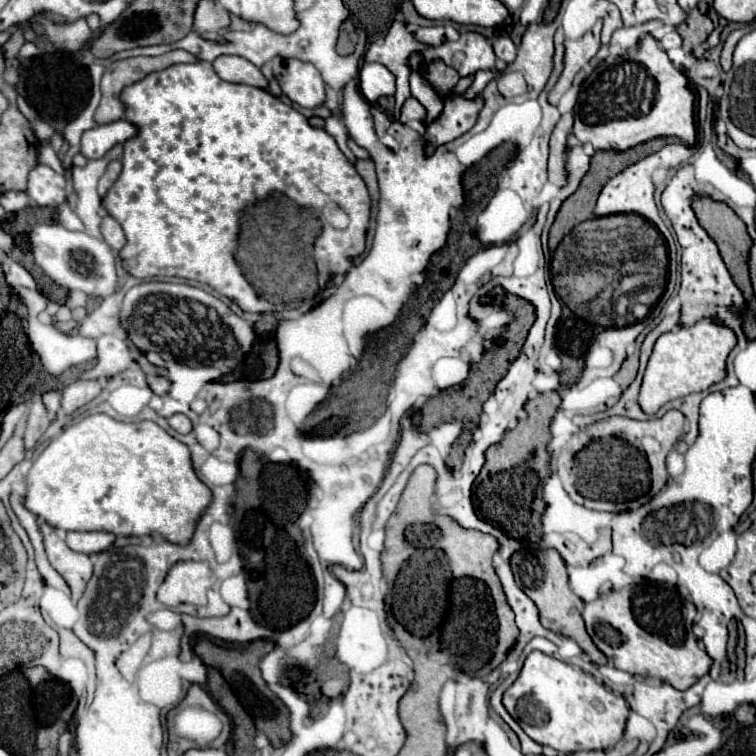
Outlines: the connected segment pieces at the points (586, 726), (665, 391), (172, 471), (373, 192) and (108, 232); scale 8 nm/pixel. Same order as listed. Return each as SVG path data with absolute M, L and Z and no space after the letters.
M540 651L526 657L518 679L504 691L502 703L528 737L562 753L614 747L624 735L630 711L622 695L606 689L590 673Z
M698 321L692 327L676 327L658 337L648 359L638 403L644 413L654 415L664 403L686 397L690 393L706 391L710 385L726 377L726 357L736 345L736 335L714 321Z
M104 413L70 425L34 461L26 475L24 507L48 525L64 531L108 531L114 535L156 533L172 543L188 543L200 513L208 507L212 491L196 477L190 449L170 437L154 421L122 423Z
M358 159L356 161L356 171L360 177L366 181L370 197L372 197L372 219L378 209L378 181L376 181L376 171L374 171L374 161L372 159Z
M110 215L102 219L102 233L104 233L106 243L108 243L114 251L120 251L120 249L126 245L126 237L124 237L124 231L122 231L120 223L118 223L114 217L110 217Z

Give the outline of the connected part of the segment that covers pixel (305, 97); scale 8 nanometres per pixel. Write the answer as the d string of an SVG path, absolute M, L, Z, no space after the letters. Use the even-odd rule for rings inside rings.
M274 57L270 65L290 101L298 103L300 107L318 107L324 103L324 81L320 71L312 63Z

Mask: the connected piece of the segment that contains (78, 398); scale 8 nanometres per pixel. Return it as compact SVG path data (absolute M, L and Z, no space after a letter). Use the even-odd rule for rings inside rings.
M78 379L74 383L70 383L64 391L62 391L62 409L66 413L74 413L76 409L84 407L86 403L90 403L94 397L98 397L102 391L100 387L100 381L84 381L84 379Z

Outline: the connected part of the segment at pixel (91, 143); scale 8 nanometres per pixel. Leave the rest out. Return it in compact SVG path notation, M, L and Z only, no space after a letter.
M114 121L106 125L96 125L88 133L82 135L82 149L80 153L86 159L104 157L116 143L124 143L134 137L138 129L126 121Z

